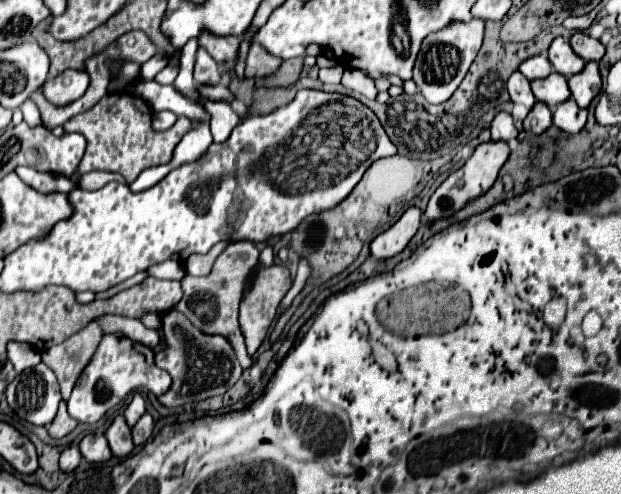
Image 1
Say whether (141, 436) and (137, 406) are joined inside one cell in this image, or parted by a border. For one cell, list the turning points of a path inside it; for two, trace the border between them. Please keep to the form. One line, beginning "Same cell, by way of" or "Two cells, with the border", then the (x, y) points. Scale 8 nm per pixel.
Two cells, with the border (131, 428), (133, 428), (133, 426), (137, 424), (137, 422), (141, 419), (141, 416), (144, 416), (146, 413)

